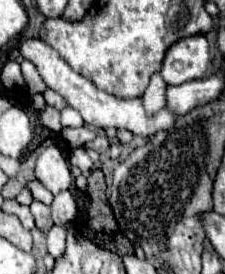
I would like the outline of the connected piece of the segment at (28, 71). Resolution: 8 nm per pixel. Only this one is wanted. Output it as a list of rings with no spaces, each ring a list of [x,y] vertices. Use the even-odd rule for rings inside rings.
[[[23,60],[21,62],[21,72],[23,72],[23,78],[25,78],[25,86],[29,90],[29,94],[37,94],[37,92],[45,92],[45,82],[43,78],[39,76],[37,68],[33,66],[33,62],[29,60]]]

